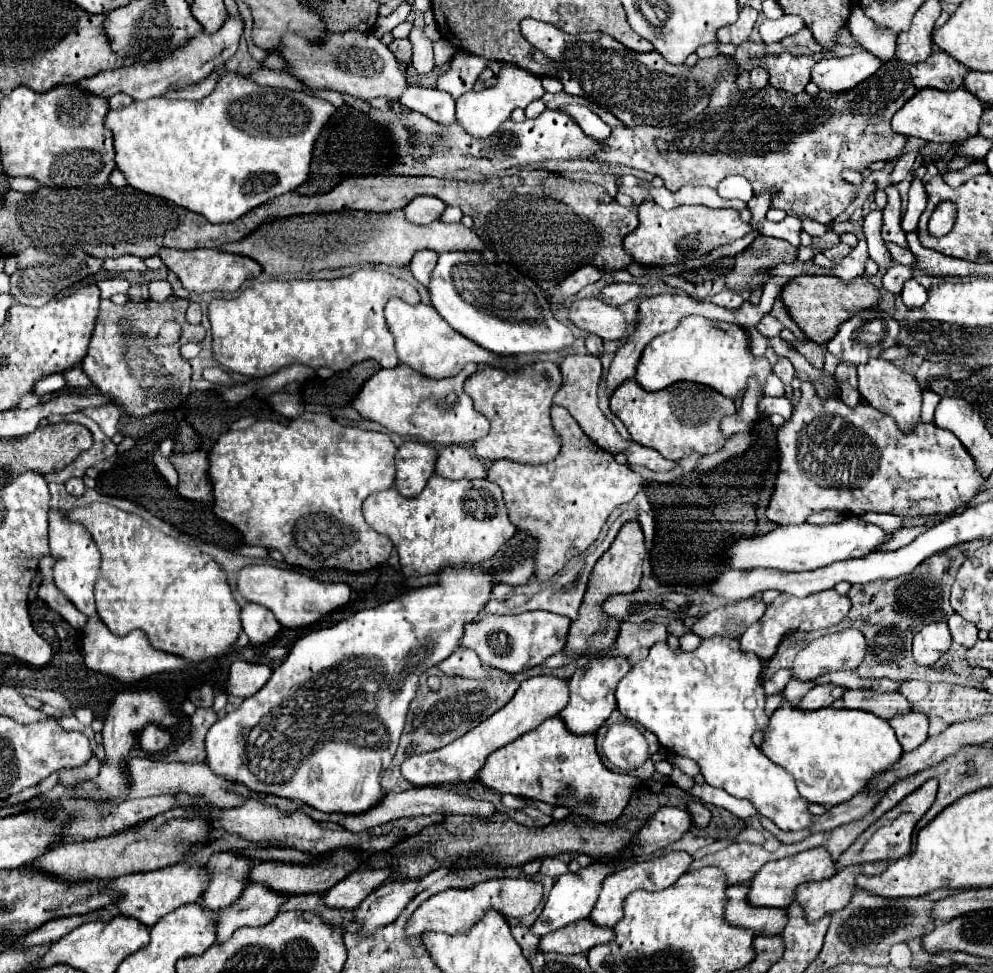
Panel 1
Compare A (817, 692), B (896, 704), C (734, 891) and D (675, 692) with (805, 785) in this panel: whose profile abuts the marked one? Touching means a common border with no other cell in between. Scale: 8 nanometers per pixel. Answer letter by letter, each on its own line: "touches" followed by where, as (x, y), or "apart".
A: touches (812, 710)
B: touches (868, 712)
C: apart
D: touches (787, 773)

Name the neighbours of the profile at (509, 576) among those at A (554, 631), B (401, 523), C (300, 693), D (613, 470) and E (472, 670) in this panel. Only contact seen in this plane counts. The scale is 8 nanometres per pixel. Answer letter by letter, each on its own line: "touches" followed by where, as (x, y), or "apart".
A: apart
B: touches (498, 547)
C: touches (487, 573)
D: touches (536, 549)
E: apart

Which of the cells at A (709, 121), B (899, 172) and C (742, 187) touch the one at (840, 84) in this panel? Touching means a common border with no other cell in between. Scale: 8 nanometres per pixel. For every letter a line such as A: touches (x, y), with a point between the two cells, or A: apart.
A: touches (853, 86)
B: apart
C: apart

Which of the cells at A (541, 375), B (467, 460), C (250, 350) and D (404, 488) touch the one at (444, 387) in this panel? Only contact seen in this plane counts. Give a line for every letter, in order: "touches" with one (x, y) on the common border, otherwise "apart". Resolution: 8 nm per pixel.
A: touches (475, 408)
B: touches (453, 444)
C: touches (389, 367)
D: touches (419, 440)

